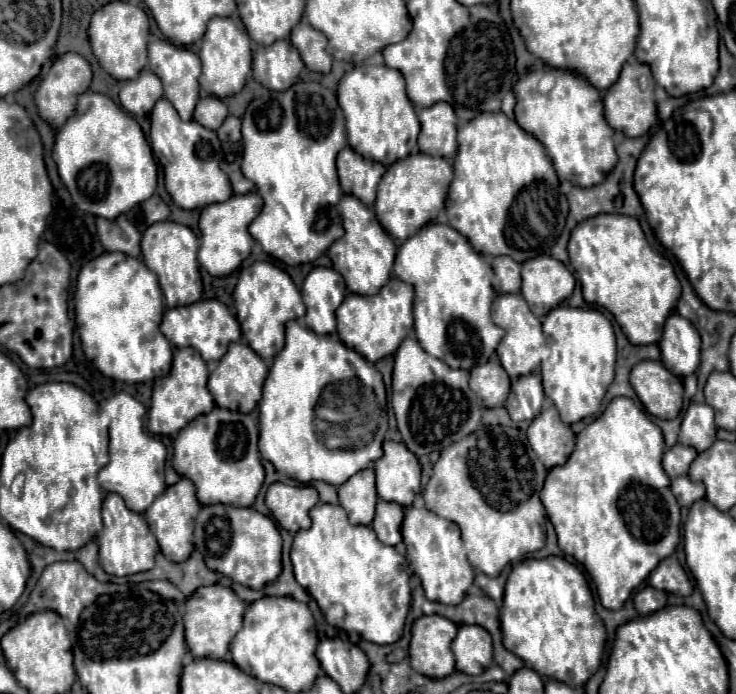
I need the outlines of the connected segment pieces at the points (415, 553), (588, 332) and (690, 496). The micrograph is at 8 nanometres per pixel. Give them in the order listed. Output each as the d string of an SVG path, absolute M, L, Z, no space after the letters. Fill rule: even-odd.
M412 508L404 516L402 524L402 538L406 544L406 556L412 564L414 574L418 574L422 588L428 600L442 602L442 604L458 604L466 596L466 590L474 582L474 568L470 566L462 540L460 530L454 522L436 516L426 508Z
M556 306L542 322L550 358L542 362L542 386L546 398L554 402L566 424L590 418L600 412L602 398L614 380L616 336L612 322L596 308Z
M678 476L672 480L672 494L680 506L692 506L696 500L704 498L706 490L702 482L692 482L688 476Z

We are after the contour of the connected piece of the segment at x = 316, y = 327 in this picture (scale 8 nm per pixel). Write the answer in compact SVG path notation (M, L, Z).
M316 266L304 280L302 296L306 304L304 322L316 334L330 334L336 330L336 308L346 296L344 278L324 266Z

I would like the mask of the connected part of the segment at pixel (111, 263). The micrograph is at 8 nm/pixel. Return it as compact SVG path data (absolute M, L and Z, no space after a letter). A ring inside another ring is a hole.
M106 252L86 262L78 274L74 308L76 308L76 328L82 340L82 350L86 358L92 360L92 364L104 376L128 384L138 384L162 378L170 372L172 344L160 332L164 298L158 286L158 276L152 270L146 270L146 264L142 260L118 252Z

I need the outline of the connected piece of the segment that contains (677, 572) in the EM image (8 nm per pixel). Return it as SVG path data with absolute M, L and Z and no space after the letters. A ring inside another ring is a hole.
M676 556L662 560L658 564L658 568L650 574L648 582L650 582L650 586L654 586L658 590L672 592L678 596L690 596L692 594L692 584L690 584L684 568L676 560Z

